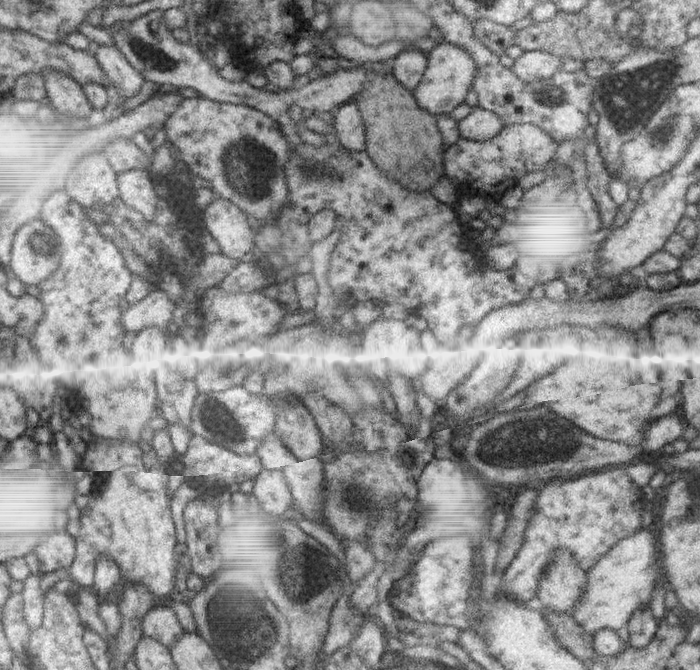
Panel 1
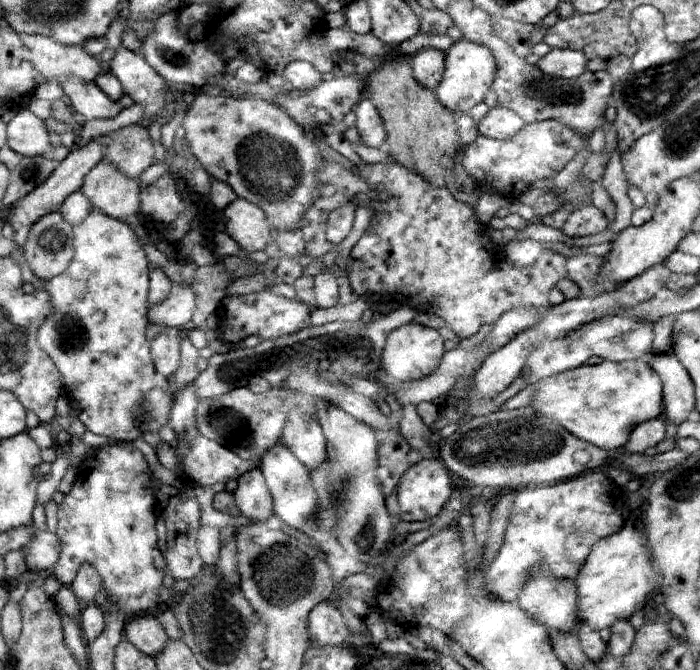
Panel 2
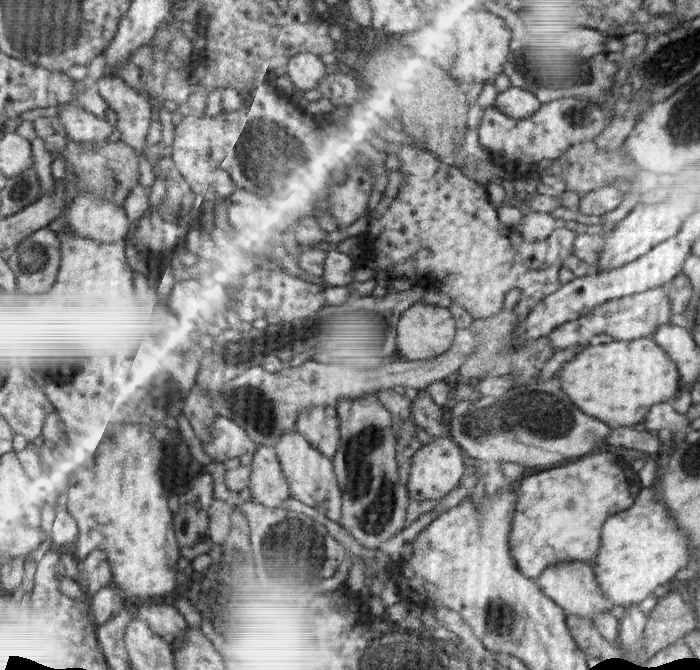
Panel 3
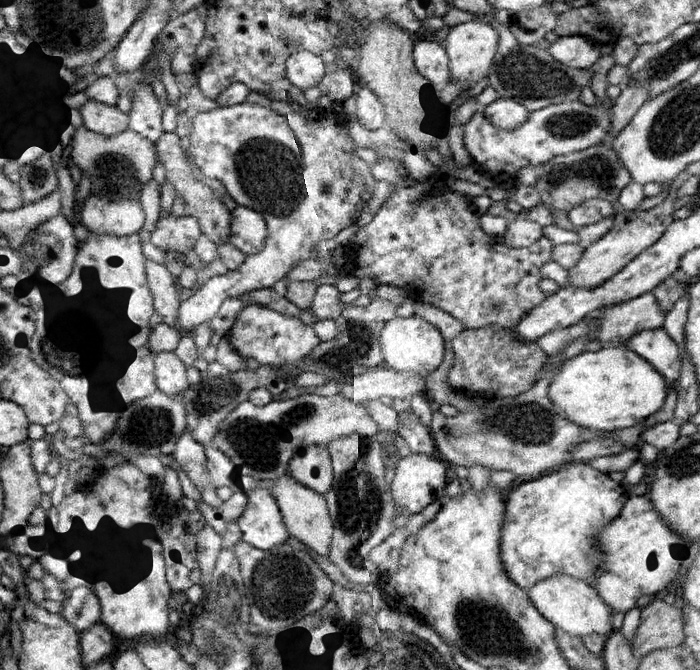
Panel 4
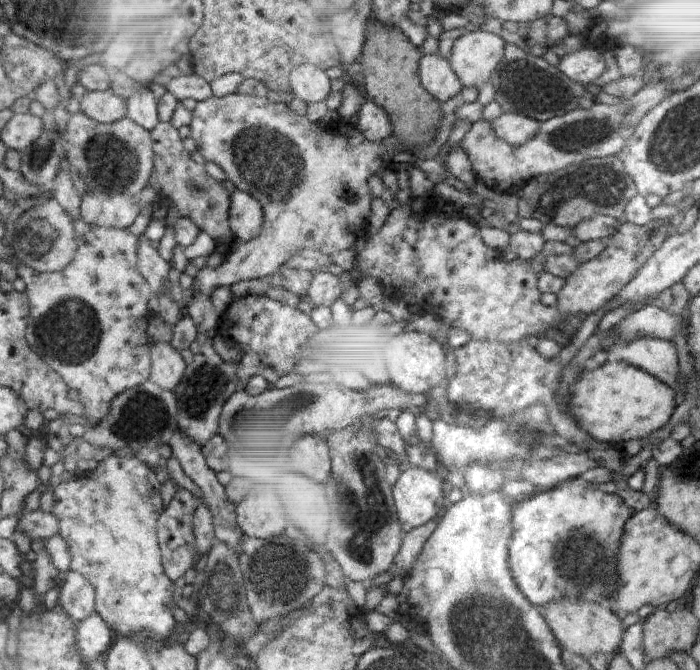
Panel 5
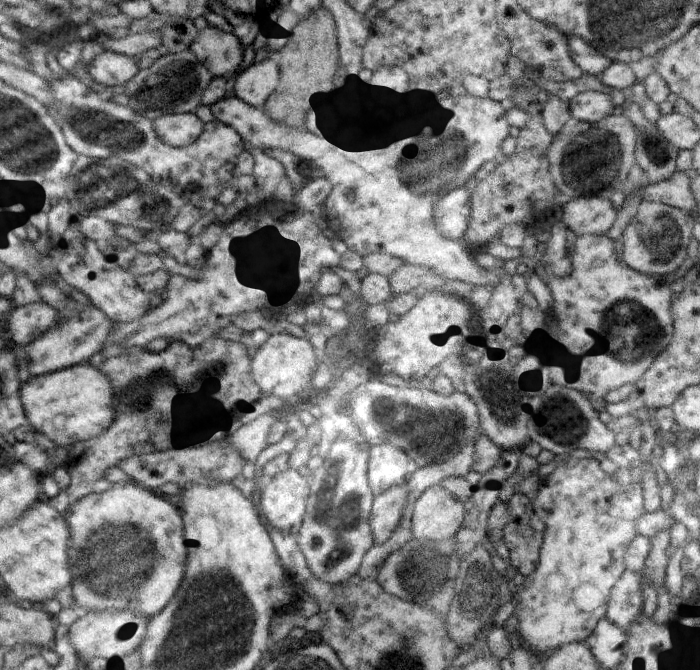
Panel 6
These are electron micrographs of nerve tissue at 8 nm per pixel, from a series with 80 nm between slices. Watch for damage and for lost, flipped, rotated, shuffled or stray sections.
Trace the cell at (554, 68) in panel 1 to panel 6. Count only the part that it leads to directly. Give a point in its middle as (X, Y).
(110, 69)

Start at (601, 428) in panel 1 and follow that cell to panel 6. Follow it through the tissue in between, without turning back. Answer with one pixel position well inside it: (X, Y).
(68, 406)

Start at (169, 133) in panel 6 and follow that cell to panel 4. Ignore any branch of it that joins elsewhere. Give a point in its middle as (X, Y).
(506, 115)

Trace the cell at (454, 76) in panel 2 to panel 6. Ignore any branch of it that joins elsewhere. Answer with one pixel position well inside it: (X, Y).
(220, 53)

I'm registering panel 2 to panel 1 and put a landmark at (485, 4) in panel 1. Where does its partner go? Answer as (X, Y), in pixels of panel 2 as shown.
(504, 3)

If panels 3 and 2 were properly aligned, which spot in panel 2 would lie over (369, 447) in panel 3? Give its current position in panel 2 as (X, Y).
(357, 468)

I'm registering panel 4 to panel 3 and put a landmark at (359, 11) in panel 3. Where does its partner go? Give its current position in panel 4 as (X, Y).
(356, 8)

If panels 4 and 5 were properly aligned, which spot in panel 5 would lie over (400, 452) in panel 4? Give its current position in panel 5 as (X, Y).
(403, 464)

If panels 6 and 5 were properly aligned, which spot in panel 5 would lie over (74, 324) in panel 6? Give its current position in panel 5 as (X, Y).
(625, 324)

